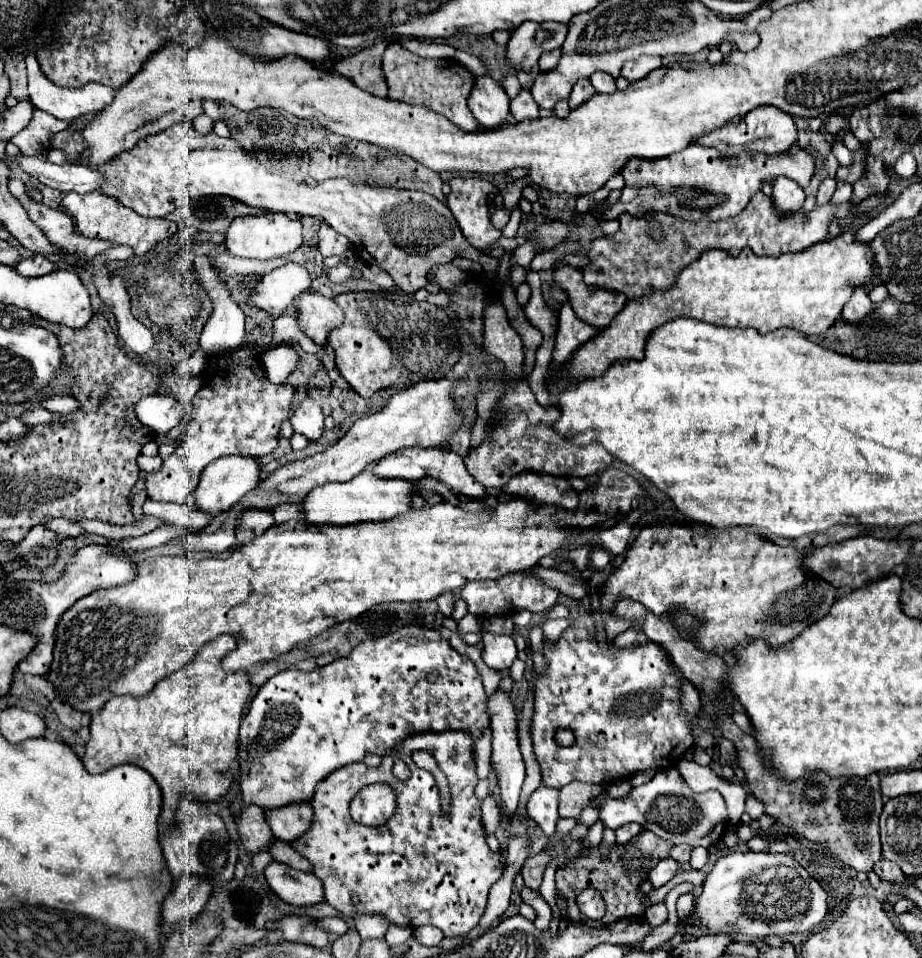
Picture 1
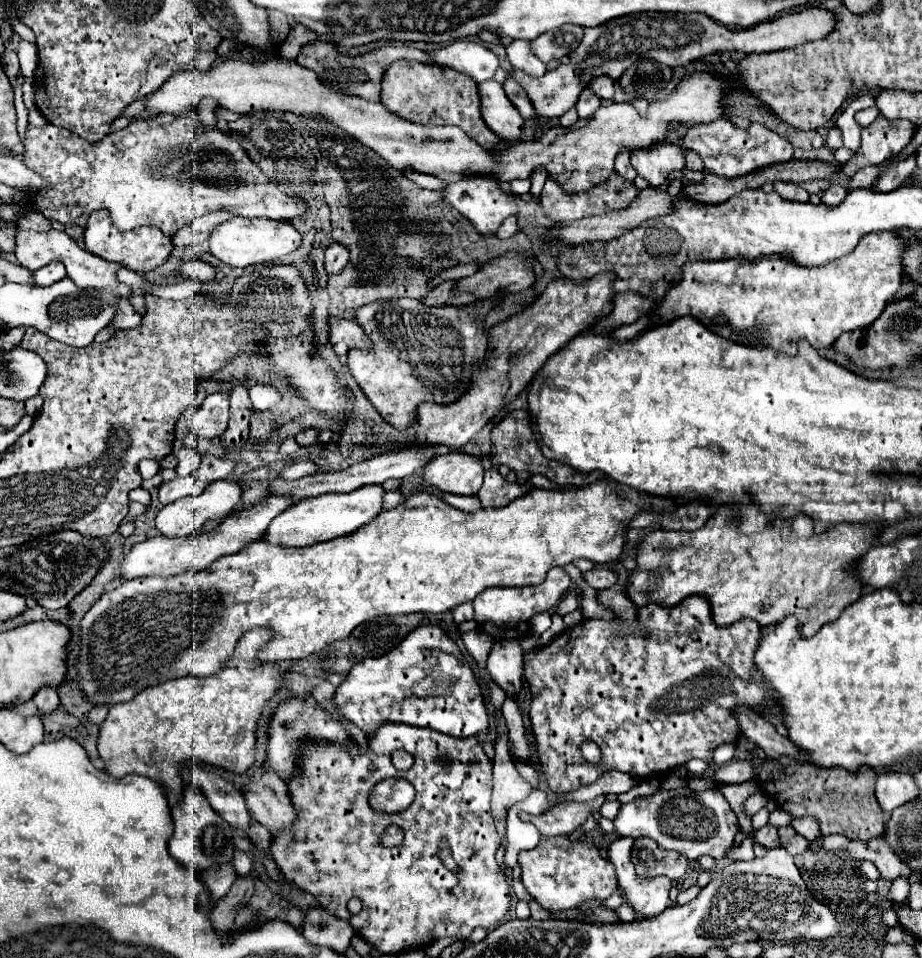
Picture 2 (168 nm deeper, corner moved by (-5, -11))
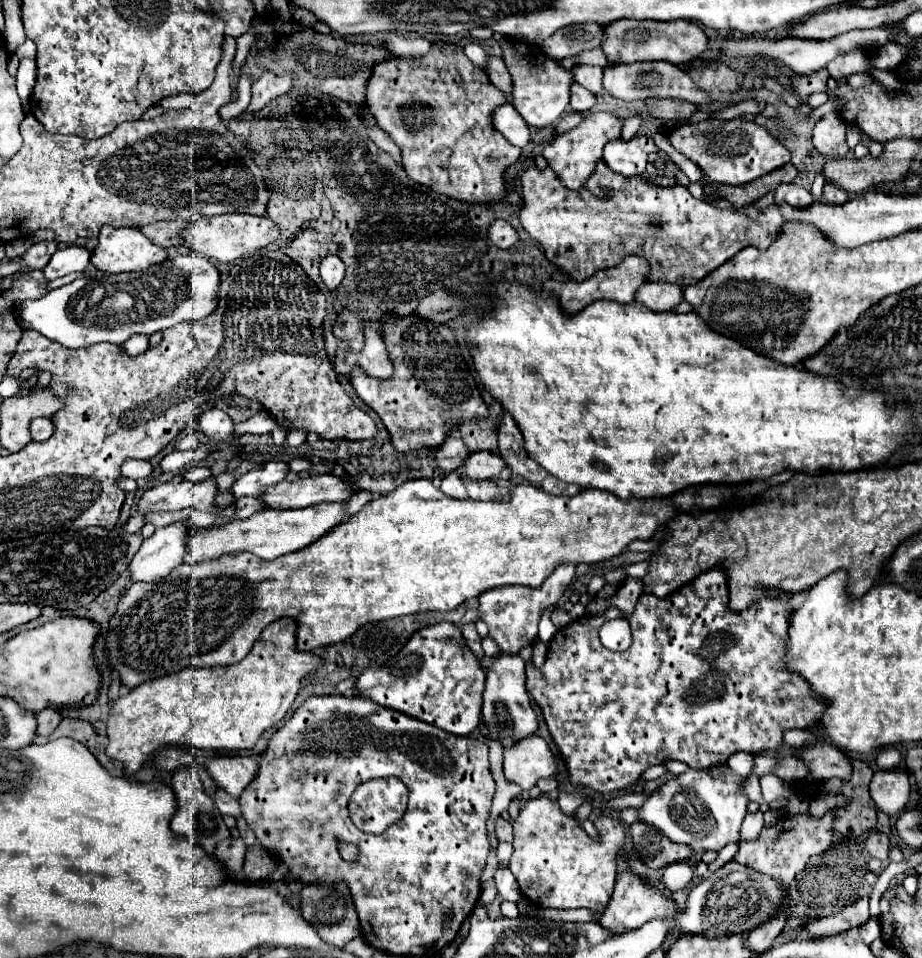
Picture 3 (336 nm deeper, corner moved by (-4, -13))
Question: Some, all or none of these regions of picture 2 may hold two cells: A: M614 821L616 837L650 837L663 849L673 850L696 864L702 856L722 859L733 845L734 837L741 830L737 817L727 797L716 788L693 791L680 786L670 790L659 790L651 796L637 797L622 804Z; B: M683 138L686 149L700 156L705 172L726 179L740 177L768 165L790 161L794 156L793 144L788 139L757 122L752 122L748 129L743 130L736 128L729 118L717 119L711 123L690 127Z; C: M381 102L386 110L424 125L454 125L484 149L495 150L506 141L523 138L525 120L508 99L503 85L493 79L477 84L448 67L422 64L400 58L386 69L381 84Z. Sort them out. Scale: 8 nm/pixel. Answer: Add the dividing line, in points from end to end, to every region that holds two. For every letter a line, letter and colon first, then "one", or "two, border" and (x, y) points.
A: one
B: one
C: two, border (477, 84), (481, 118), (502, 142)

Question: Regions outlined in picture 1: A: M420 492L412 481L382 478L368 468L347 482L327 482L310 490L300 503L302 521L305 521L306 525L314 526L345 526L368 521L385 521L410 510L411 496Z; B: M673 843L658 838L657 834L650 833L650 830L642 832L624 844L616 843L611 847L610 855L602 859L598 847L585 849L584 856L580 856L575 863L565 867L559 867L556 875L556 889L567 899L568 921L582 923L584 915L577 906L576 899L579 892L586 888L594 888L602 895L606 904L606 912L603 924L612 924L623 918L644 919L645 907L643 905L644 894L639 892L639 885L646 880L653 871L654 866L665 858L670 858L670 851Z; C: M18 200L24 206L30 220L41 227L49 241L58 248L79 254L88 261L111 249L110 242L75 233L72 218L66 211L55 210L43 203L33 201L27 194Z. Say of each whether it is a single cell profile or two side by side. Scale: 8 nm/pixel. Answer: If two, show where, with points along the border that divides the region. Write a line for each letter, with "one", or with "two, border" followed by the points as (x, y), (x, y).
A: one
B: one
C: one

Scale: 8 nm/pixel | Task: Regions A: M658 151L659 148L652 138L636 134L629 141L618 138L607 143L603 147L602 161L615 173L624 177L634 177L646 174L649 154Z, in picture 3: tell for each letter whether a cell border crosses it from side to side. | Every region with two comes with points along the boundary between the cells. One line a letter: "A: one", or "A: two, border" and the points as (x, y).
A: one

